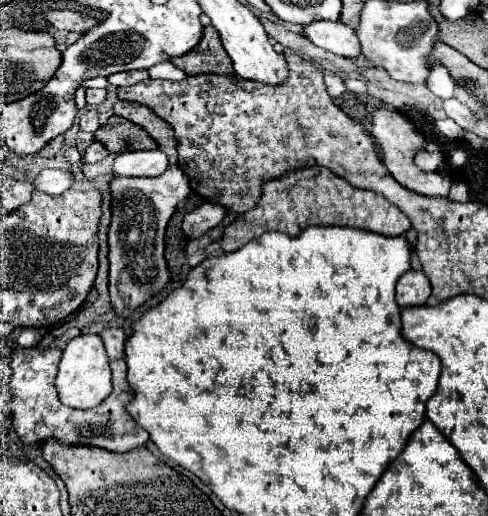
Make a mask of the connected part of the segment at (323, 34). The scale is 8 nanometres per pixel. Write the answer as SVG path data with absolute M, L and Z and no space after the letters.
M314 21L304 27L304 35L324 51L332 51L348 59L358 59L362 55L354 29L340 21Z

